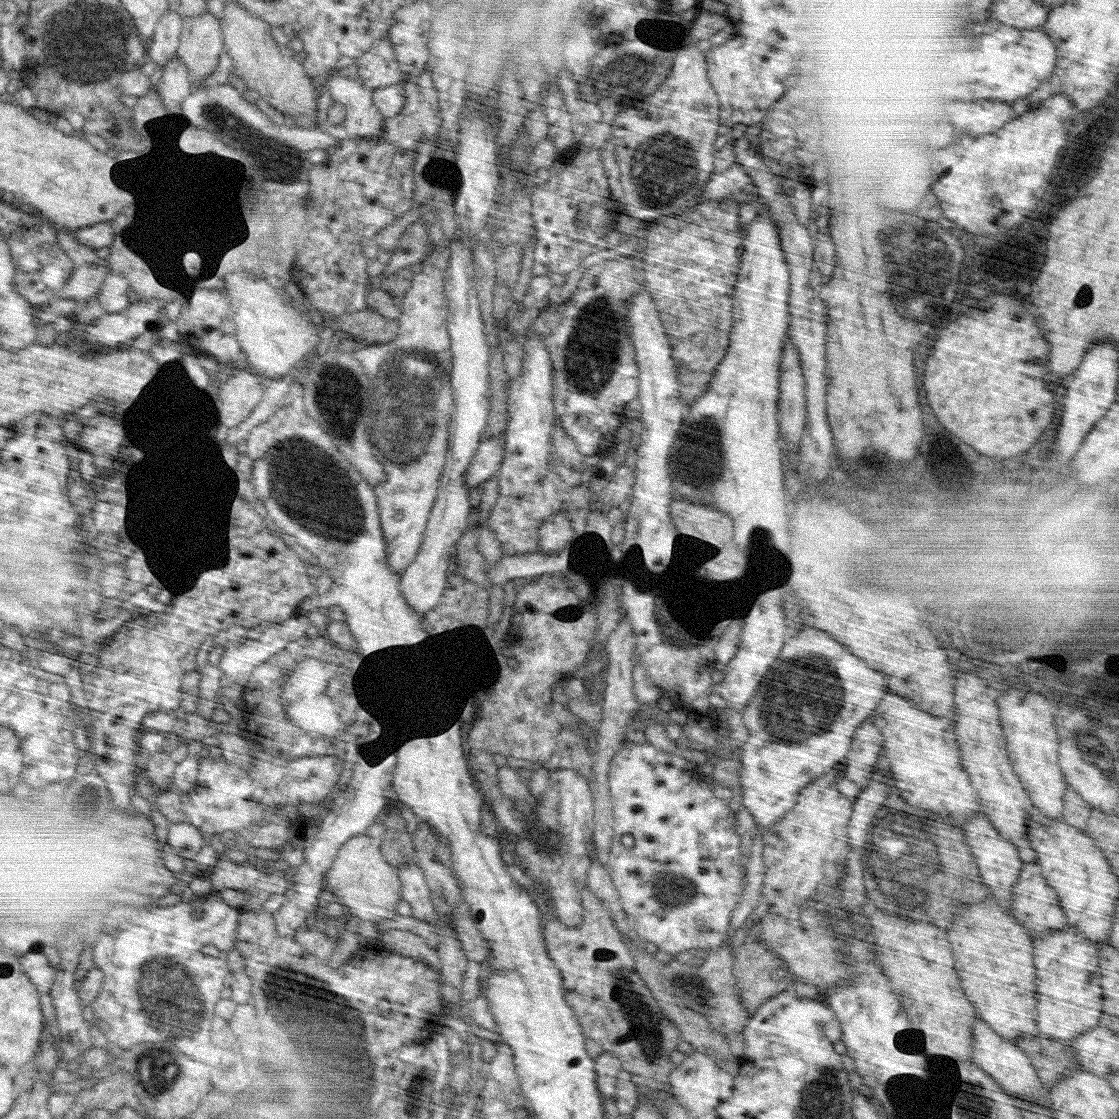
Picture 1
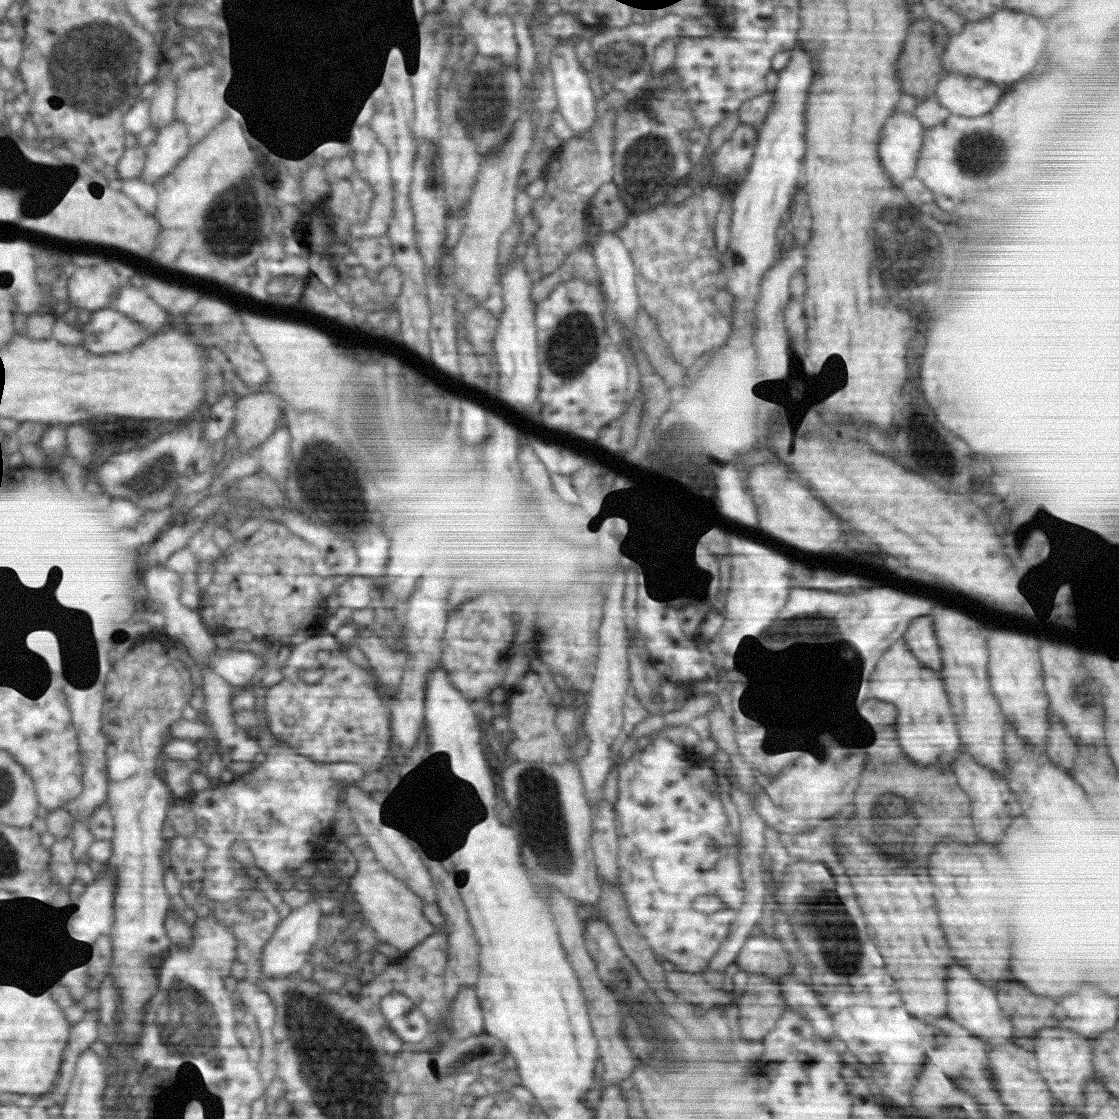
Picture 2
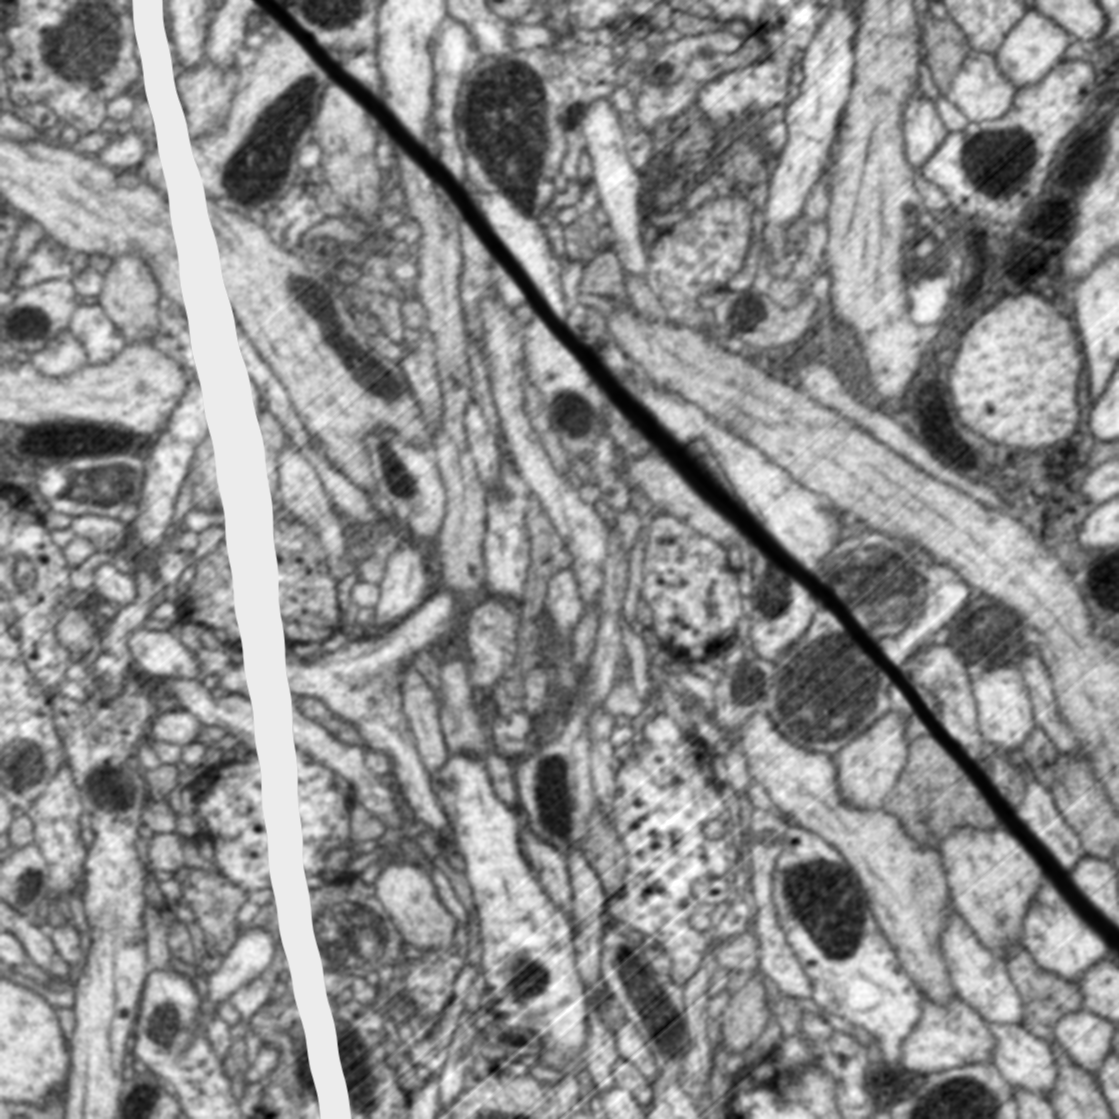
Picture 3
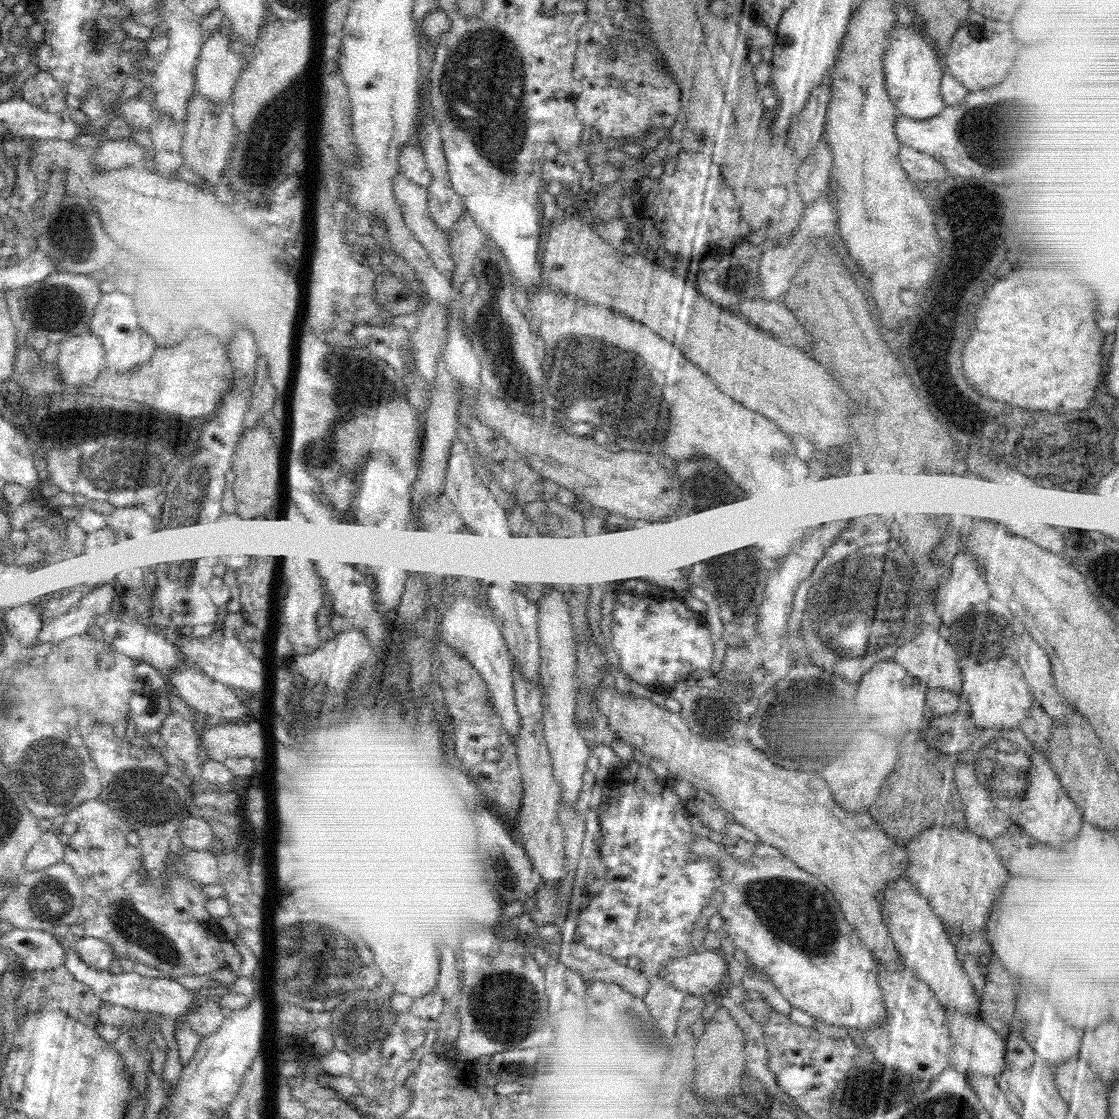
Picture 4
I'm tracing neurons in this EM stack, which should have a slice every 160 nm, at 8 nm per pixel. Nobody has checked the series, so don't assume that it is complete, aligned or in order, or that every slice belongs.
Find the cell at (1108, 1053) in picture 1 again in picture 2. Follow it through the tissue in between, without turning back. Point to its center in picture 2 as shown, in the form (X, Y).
(1087, 1009)

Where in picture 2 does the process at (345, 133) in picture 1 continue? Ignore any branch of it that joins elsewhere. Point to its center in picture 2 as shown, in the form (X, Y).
(371, 160)

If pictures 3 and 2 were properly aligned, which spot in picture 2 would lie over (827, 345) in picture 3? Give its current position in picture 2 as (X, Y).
(810, 332)

